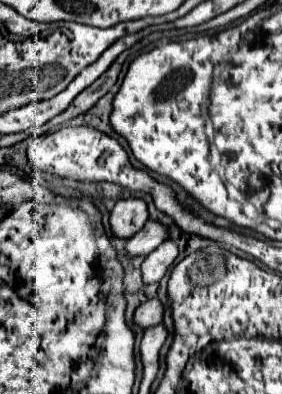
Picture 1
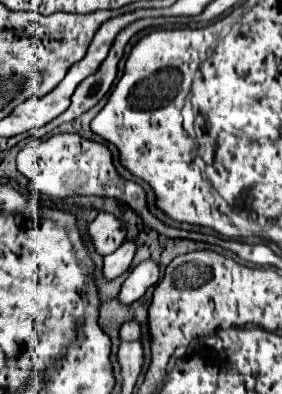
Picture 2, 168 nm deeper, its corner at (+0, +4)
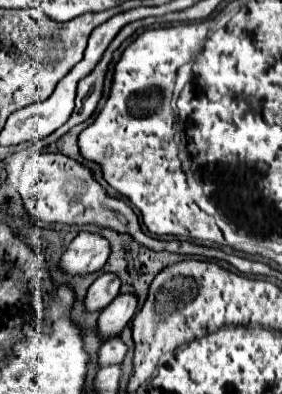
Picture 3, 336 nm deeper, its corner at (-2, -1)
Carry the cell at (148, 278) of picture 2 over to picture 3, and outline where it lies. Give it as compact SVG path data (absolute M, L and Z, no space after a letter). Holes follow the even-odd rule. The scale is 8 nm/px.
M118 294L100 314L98 332L104 340L118 336L122 328L132 320L138 306L138 298L134 294Z

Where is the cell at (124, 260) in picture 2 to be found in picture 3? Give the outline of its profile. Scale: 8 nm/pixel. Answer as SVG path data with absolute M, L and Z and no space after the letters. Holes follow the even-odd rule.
M102 274L96 278L96 282L90 286L88 294L86 294L86 310L94 312L94 310L102 310L104 306L110 304L110 300L114 296L118 296L118 278L114 278L114 274Z

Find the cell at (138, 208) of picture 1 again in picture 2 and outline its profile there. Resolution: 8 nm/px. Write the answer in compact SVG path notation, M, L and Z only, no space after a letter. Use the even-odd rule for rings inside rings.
M98 213L88 225L88 237L98 255L110 255L124 243L124 221L116 221L112 213Z

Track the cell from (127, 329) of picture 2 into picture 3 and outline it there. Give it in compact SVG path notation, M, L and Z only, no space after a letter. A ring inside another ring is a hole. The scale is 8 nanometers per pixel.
M120 336L116 338L110 338L102 344L100 348L100 356L98 356L98 362L100 366L106 366L106 364L116 364L116 362L122 362L124 356L128 352L128 346L122 342Z

